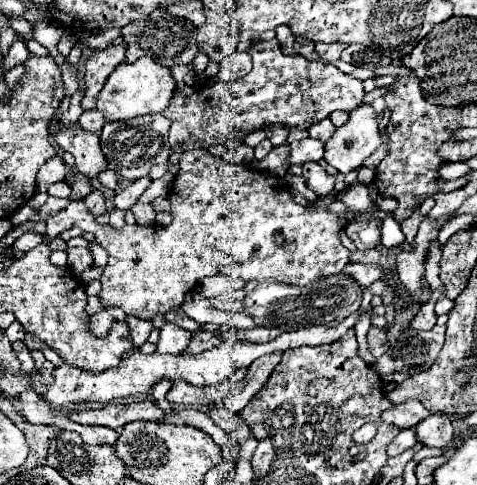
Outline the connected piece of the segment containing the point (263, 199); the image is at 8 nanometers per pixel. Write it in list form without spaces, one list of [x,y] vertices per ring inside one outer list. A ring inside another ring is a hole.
[[[205,148],[183,152],[179,166],[181,170],[175,176],[175,184],[169,194],[173,214],[173,222],[169,226],[126,224],[125,228],[115,230],[99,224],[93,214],[89,214],[89,208],[83,200],[71,202],[65,210],[47,220],[49,238],[57,238],[61,232],[79,226],[83,232],[93,232],[97,242],[109,252],[109,262],[99,278],[103,286],[99,298],[105,306],[119,306],[129,316],[153,320],[155,312],[165,314],[173,306],[181,306],[183,296],[205,276],[225,274],[241,280],[277,280],[283,284],[307,286],[313,280],[339,274],[349,262],[351,252],[341,244],[341,226],[337,214],[325,208],[307,208],[295,204],[291,194],[283,188],[279,176],[255,172],[243,166],[231,166],[223,158],[211,156]],[[273,234],[283,234],[283,248],[273,242]]]

